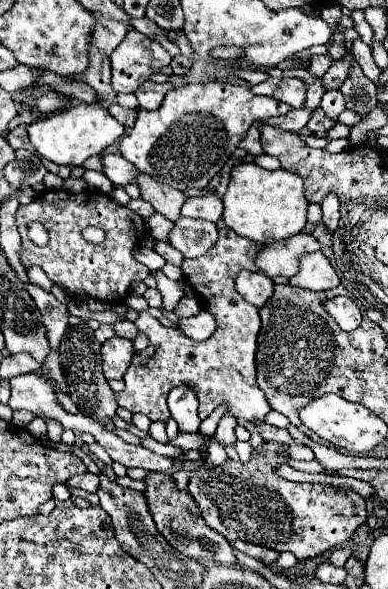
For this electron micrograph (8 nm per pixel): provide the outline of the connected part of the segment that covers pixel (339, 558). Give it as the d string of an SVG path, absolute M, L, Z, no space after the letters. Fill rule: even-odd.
M349 547L347 549L335 549L333 555L329 557L329 563L335 565L335 567L343 567L349 557L351 557L351 549Z

